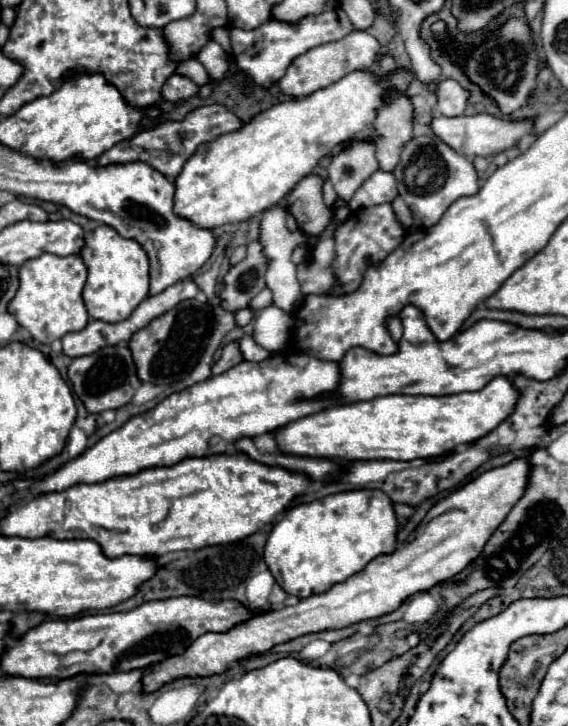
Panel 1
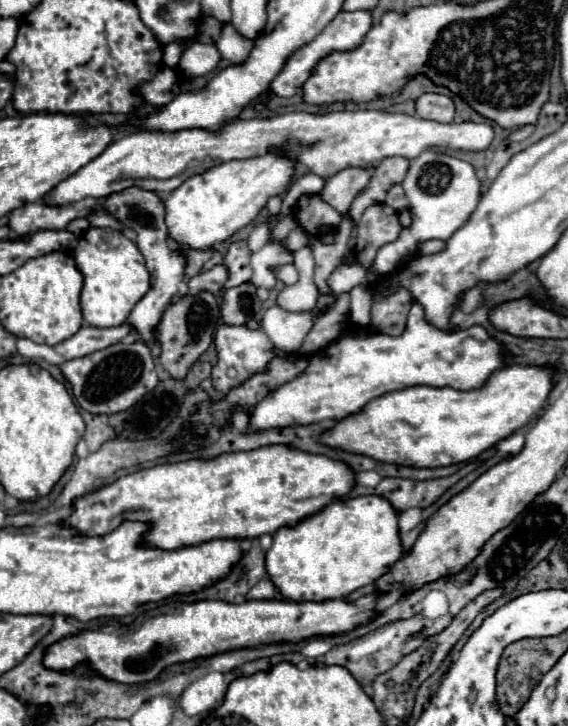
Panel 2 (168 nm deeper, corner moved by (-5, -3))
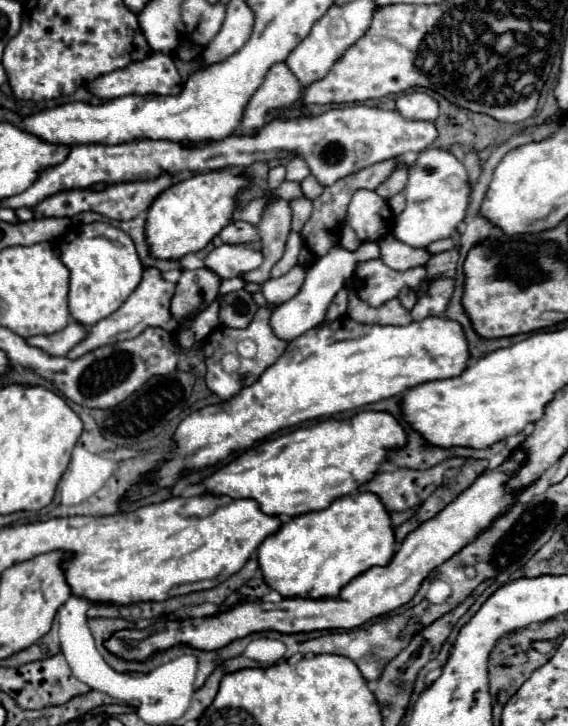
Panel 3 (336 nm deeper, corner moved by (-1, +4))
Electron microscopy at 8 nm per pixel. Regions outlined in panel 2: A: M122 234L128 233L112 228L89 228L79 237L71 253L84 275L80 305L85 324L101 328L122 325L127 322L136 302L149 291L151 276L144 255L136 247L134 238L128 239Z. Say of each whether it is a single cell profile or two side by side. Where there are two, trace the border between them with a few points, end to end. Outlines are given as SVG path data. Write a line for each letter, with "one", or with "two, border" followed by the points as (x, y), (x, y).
A: one

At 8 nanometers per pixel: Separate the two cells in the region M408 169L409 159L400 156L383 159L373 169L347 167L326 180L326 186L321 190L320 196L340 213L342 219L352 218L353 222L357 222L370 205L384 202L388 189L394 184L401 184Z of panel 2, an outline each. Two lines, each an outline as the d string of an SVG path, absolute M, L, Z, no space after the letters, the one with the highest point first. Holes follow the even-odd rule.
M400 156L383 159L373 168L373 177L368 186L352 202L350 215L353 222L359 221L370 205L384 202L388 189L394 184L401 184L408 169L409 159Z
M347 167L330 177L326 180L326 186L320 192L322 199L332 205L333 209L336 209L336 212L340 213L342 219L351 218L350 209L352 202L356 199L356 196L359 195L361 191L368 186L368 183L373 177L373 170L363 167Z

